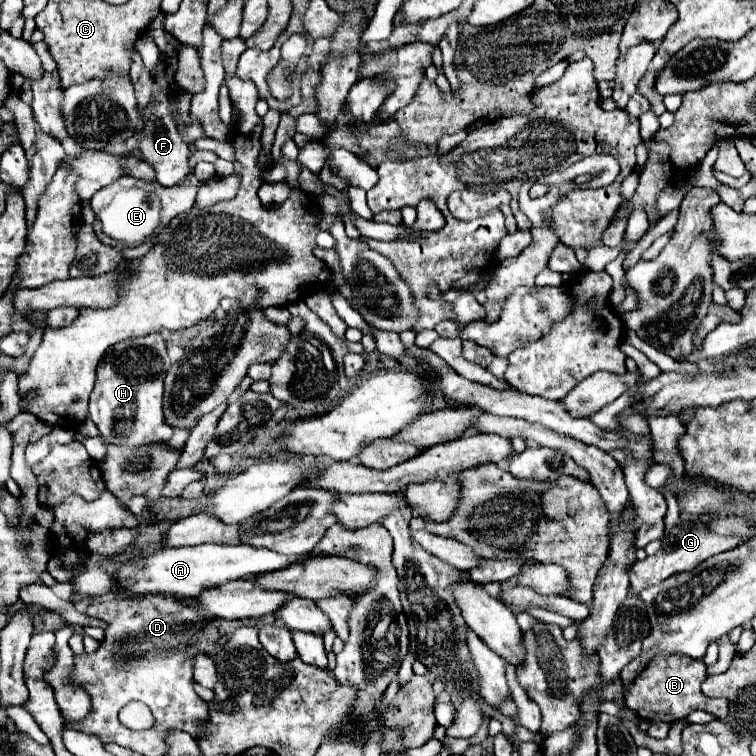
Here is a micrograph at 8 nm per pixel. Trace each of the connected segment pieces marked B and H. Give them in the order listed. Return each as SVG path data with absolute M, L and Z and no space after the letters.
M658 653L650 663L644 667L644 671L632 679L632 685L624 691L624 697L628 699L628 707L646 721L664 721L674 723L684 719L688 713L702 709L712 713L720 721L728 721L728 700L725 698L710 699L700 691L702 681L706 679L706 665L702 661L688 659L684 655L664 655Z
M160 333L146 335L140 339L128 339L108 349L108 355L102 359L100 367L96 369L98 377L94 391L90 395L90 417L108 443L140 447L142 443L166 443L172 437L172 427L166 423L162 411L162 391L168 369L170 369L170 359L166 353L166 343Z

